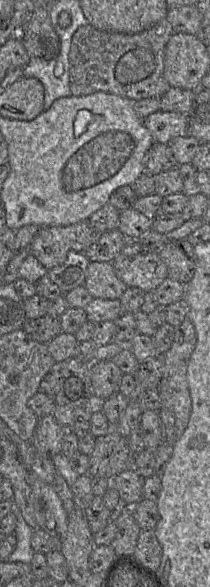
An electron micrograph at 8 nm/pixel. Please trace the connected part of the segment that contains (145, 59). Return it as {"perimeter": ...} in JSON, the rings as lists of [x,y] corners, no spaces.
{"perimeter":[[[166,18],[136,34],[100,31],[89,24],[79,27],[73,35],[69,54],[71,94],[86,96],[96,92],[107,92],[132,101],[161,98],[171,87],[165,78],[164,57],[166,44],[173,33],[172,26]]]}

